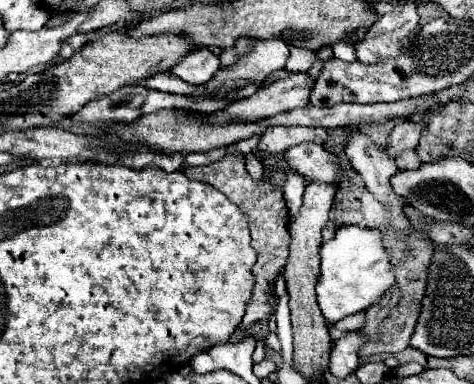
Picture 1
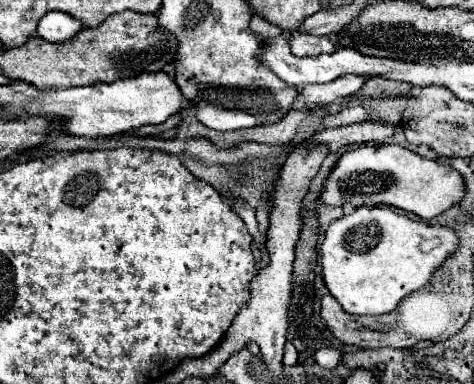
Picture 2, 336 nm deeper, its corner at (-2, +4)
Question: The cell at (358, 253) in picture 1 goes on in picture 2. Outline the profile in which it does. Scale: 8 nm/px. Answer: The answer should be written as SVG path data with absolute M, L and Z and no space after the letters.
M356 208L352 214L334 220L324 236L320 248L320 262L324 284L328 292L340 302L348 314L386 314L392 312L398 302L414 290L426 286L432 272L456 250L456 234L444 226L428 226L426 222L414 222L392 208Z

